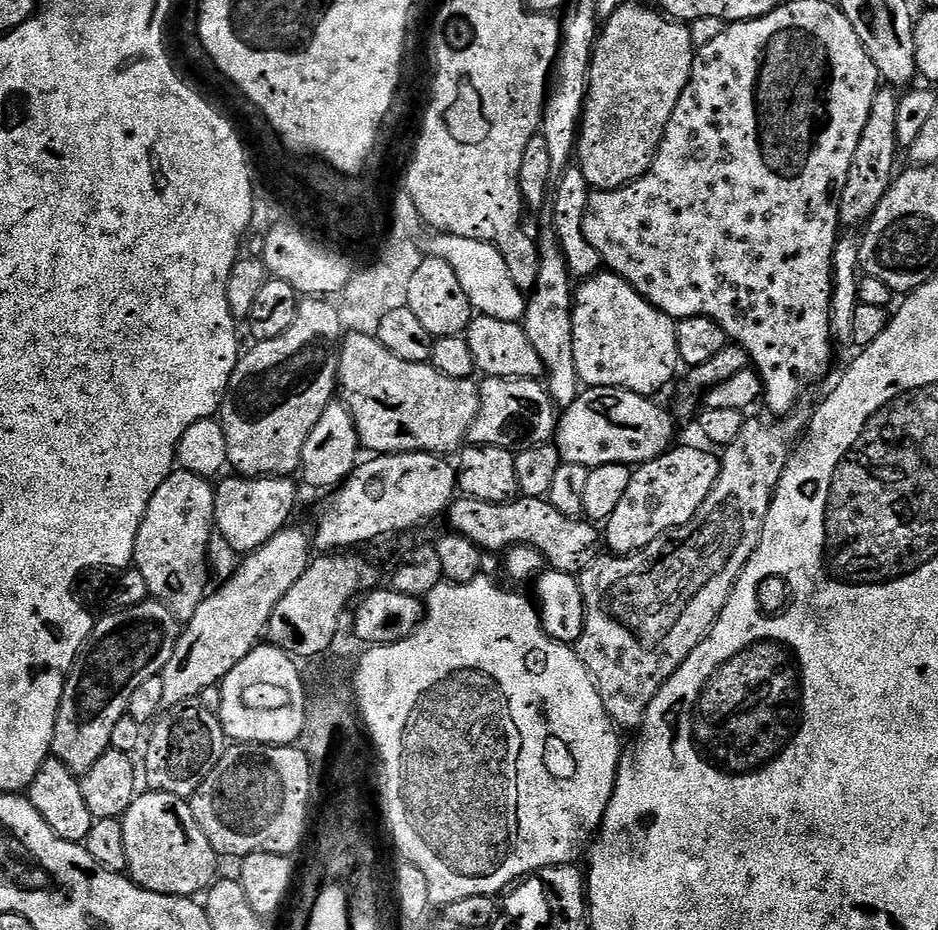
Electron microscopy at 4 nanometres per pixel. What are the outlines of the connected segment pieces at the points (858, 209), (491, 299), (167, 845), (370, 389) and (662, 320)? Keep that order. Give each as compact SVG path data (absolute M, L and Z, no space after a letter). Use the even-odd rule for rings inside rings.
M884 86L877 91L874 106L870 106L870 118L866 122L866 130L862 130L862 138L858 142L858 150L854 150L854 158L850 166L848 181L840 199L840 222L845 229L856 230L867 225L872 219L874 210L886 198L892 189L892 181L897 175L896 152L900 148L898 142L898 106L901 93L895 87Z
M447 234L433 237L433 240L423 241L423 251L429 256L442 258L442 262L450 265L462 290L466 290L466 298L470 298L473 309L479 315L500 318L503 322L523 321L526 293L514 286L514 278L510 278L510 270L506 270L506 258L502 258L495 244Z
M144 790L123 814L127 875L140 888L167 896L196 898L217 879L216 851L202 834L191 803L183 796ZM201 891L201 892L200 892ZM200 892L200 893L199 893Z
M349 331L344 337L344 343L340 350L340 379L338 392L342 402L350 410L354 418L354 426L360 435L360 443L365 449L369 448L372 454L391 454L393 452L435 452L437 454L452 454L467 441L468 431L474 422L474 414L478 414L478 402L480 401L480 385L475 379L459 380L458 378L446 378L438 369L433 368L431 363L419 364L418 362L402 362L395 354L390 354L386 346L382 346L376 336Z
M601 271L575 289L572 325L574 366L578 366L581 385L589 388L621 388L652 398L682 368L677 321L655 308L615 272Z

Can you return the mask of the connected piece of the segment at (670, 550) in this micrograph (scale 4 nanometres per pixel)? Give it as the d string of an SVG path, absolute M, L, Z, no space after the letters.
M796 410L783 418L767 419L745 419L742 426L742 434L738 434L738 438L734 438L734 442L723 449L720 462L720 477L714 486L714 490L706 498L706 502L700 508L700 513L688 524L683 524L681 528L675 528L669 532L663 532L661 536L654 538L654 542L650 542L650 546L646 546L641 552L633 552L630 556L603 555L599 560L591 564L585 572L579 573L578 579L585 600L585 626L580 639L574 644L574 647L578 655L580 655L580 661L586 665L588 672L596 680L596 688L600 692L602 702L606 706L608 717L612 719L617 729L625 730L624 728L632 728L632 730L636 730L643 724L648 707L654 702L658 690L662 690L662 686L675 674L678 666L682 666L682 662L686 662L688 655L703 642L708 636L708 631L716 625L716 620L722 614L722 610L726 606L726 602L730 598L738 578L744 573L745 566L750 562L750 558L762 538L762 530L766 526L768 511L772 505L772 500L776 497L776 488L780 484L782 474L788 468L794 445L801 439L802 433L807 429L809 417L807 415L803 416L800 410Z

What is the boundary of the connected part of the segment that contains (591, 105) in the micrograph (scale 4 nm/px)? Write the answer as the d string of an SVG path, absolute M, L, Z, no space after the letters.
M624 4L609 20L603 21L596 37L596 50L592 54L588 97L584 103L578 141L578 166L593 189L624 188L648 173L664 140L664 131L674 114L674 106L678 106L682 90L686 90L690 82L697 51L692 28L678 20L669 20L652 6Z

